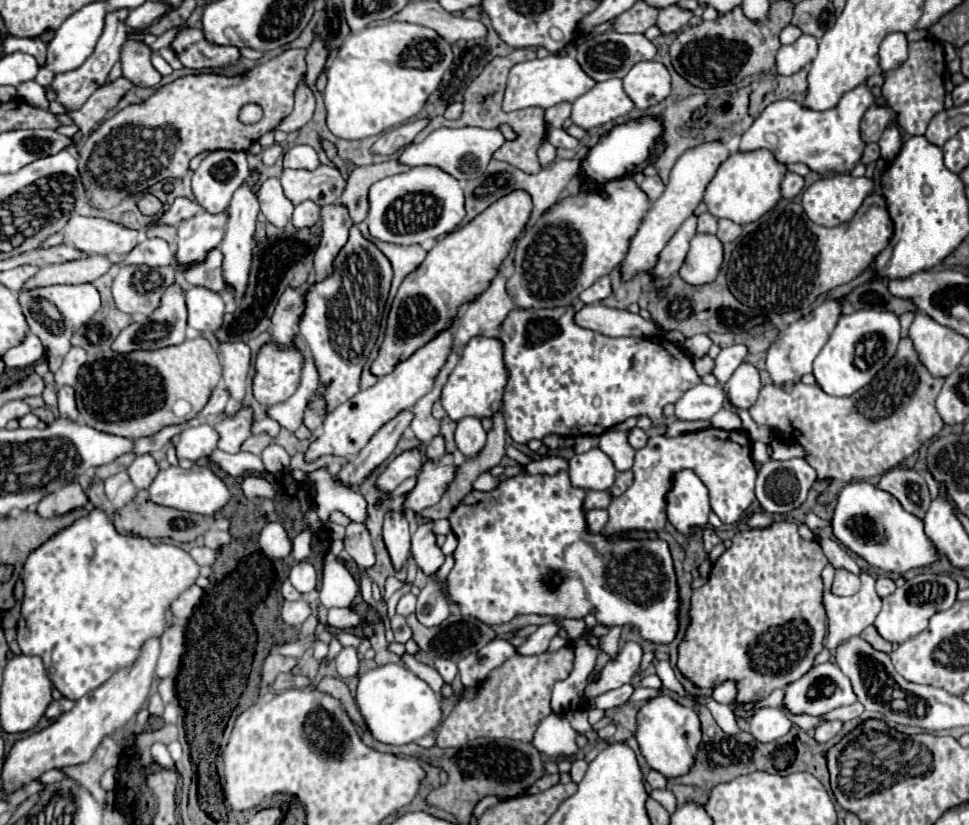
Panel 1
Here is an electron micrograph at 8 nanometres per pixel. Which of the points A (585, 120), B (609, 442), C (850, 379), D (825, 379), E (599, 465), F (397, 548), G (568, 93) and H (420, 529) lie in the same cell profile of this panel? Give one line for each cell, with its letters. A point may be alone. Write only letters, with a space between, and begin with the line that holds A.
A
B
C D
E
F
G
H

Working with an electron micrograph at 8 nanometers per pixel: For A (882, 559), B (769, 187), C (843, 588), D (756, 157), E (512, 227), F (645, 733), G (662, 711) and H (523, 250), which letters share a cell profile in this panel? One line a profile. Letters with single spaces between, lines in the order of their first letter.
A
B D
C
E
F G
H

